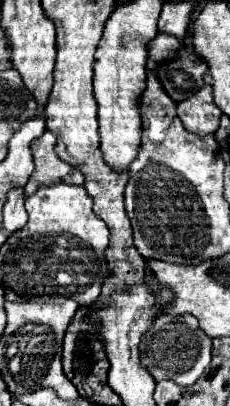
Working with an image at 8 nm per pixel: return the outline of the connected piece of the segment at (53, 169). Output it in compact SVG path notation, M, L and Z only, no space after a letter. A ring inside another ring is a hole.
M44 132L38 140L32 144L32 156L34 156L34 172L24 188L26 196L34 194L40 186L50 186L58 182L70 182L74 184L72 176L72 166L62 162L55 152L56 136L52 132Z

